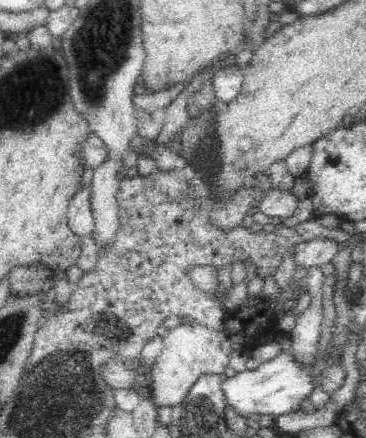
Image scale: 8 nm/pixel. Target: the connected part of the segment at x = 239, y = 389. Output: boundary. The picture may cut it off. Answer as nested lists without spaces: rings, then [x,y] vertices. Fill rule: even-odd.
[[[280,352],[272,359],[263,361],[256,369],[247,369],[222,381],[227,407],[234,407],[238,414],[246,418],[270,414],[275,417],[301,411],[302,404],[309,399],[314,387],[320,385],[319,378],[326,365],[330,365],[328,361],[330,359],[326,356],[316,357],[316,361],[309,366],[302,366],[292,352]]]

